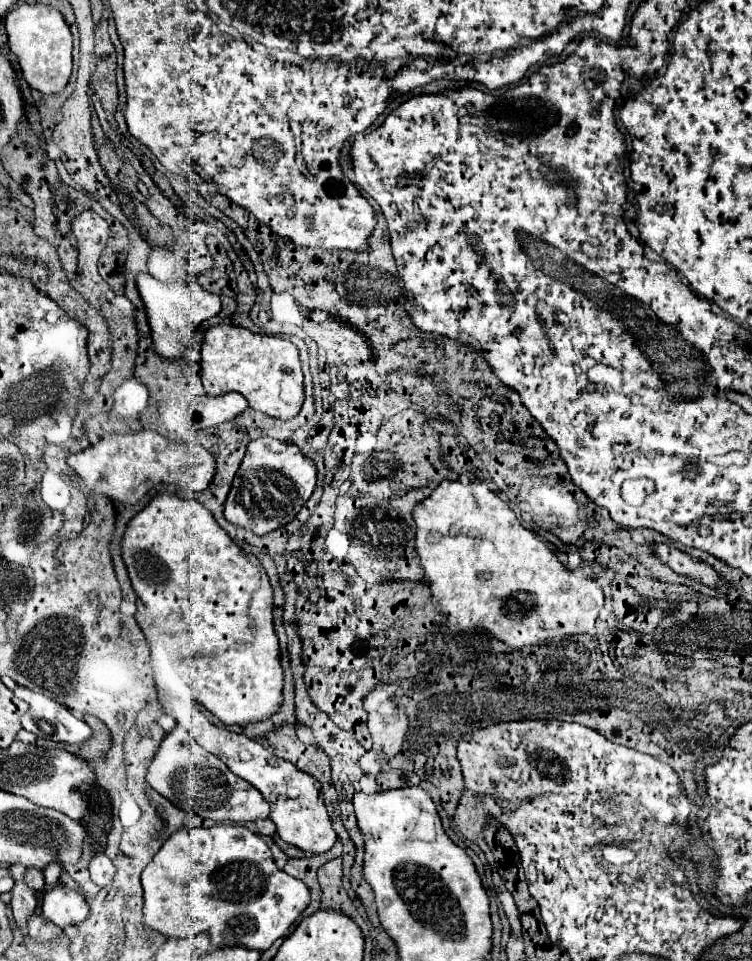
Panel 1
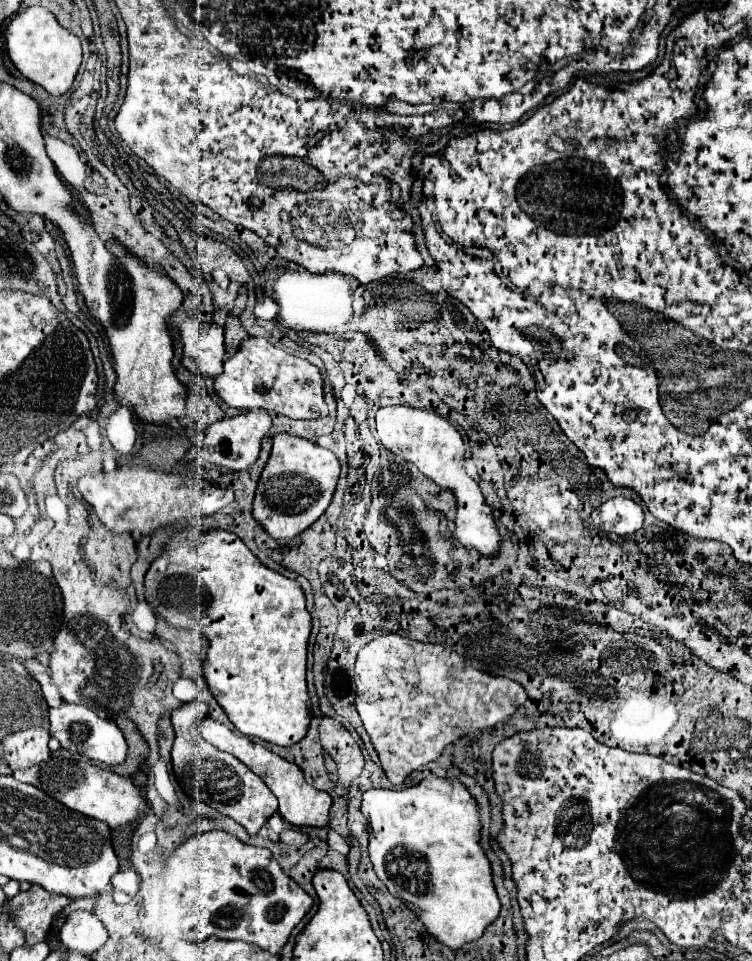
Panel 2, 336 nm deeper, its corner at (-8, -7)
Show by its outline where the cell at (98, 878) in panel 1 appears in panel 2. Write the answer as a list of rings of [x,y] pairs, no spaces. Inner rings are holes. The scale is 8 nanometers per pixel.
[[[121,870],[113,876],[113,898],[117,904],[127,904],[141,886],[141,876],[135,870]]]

